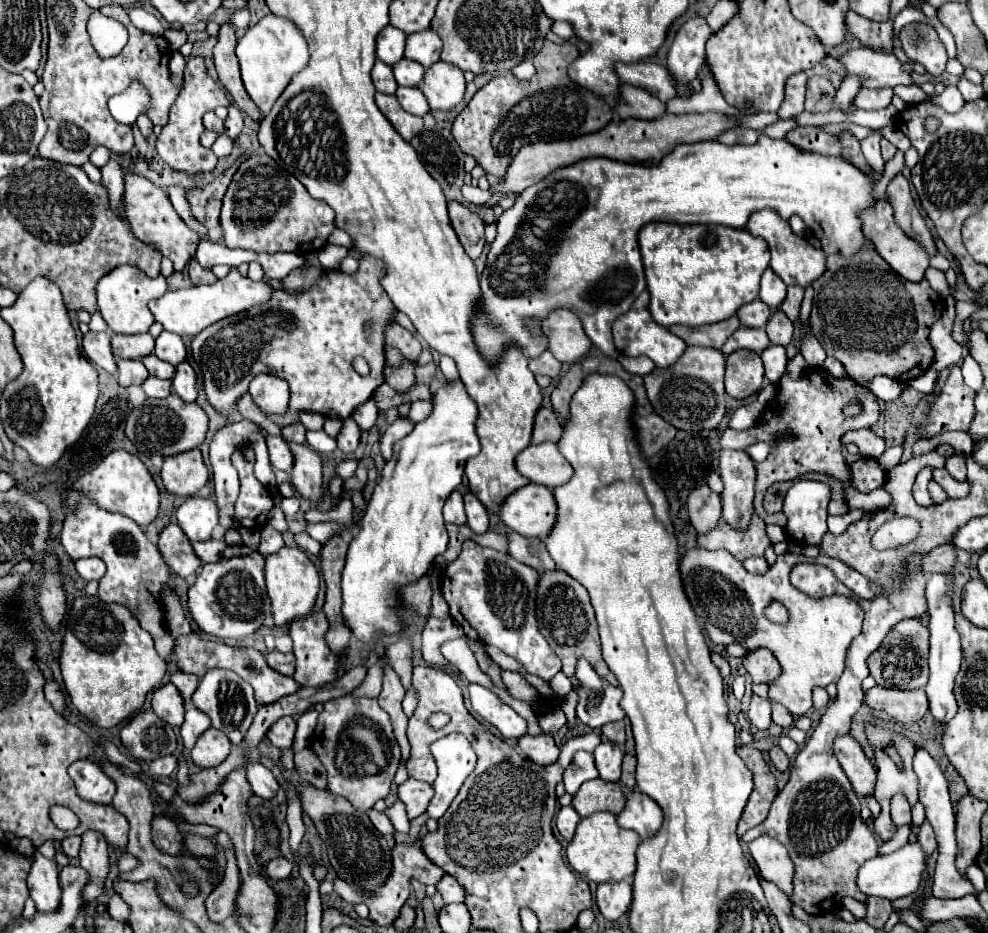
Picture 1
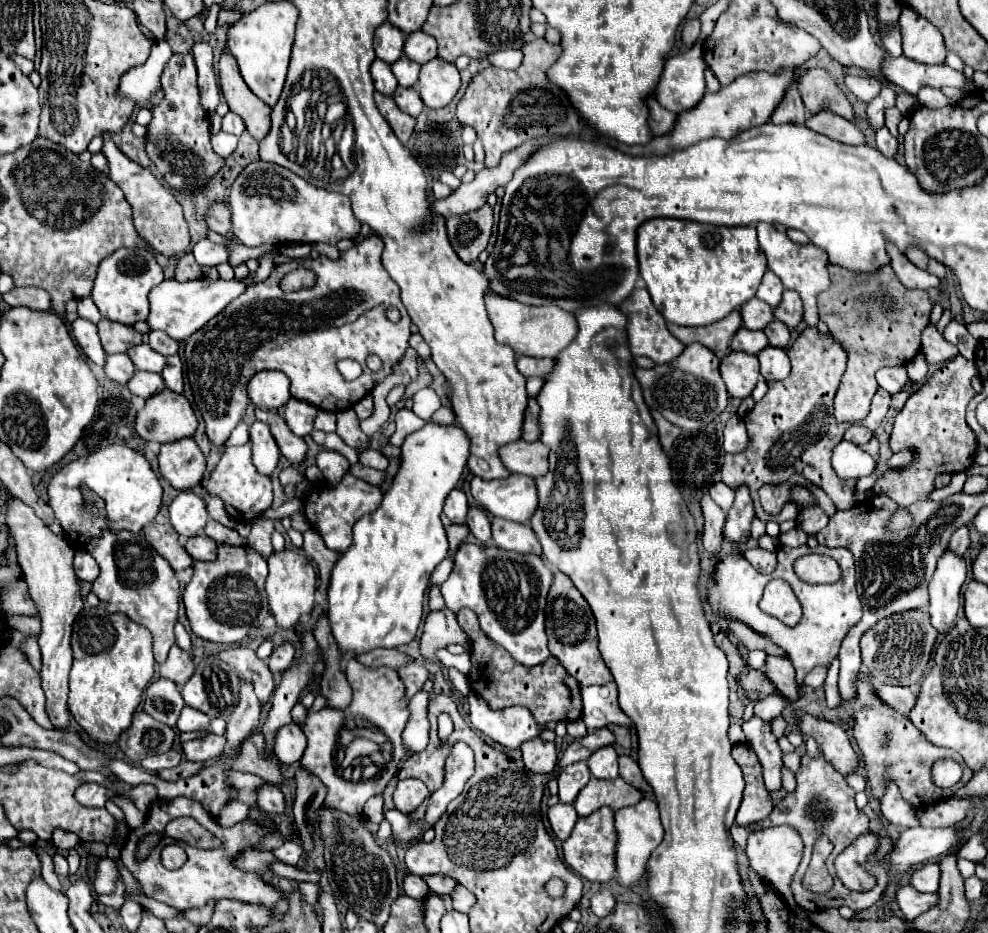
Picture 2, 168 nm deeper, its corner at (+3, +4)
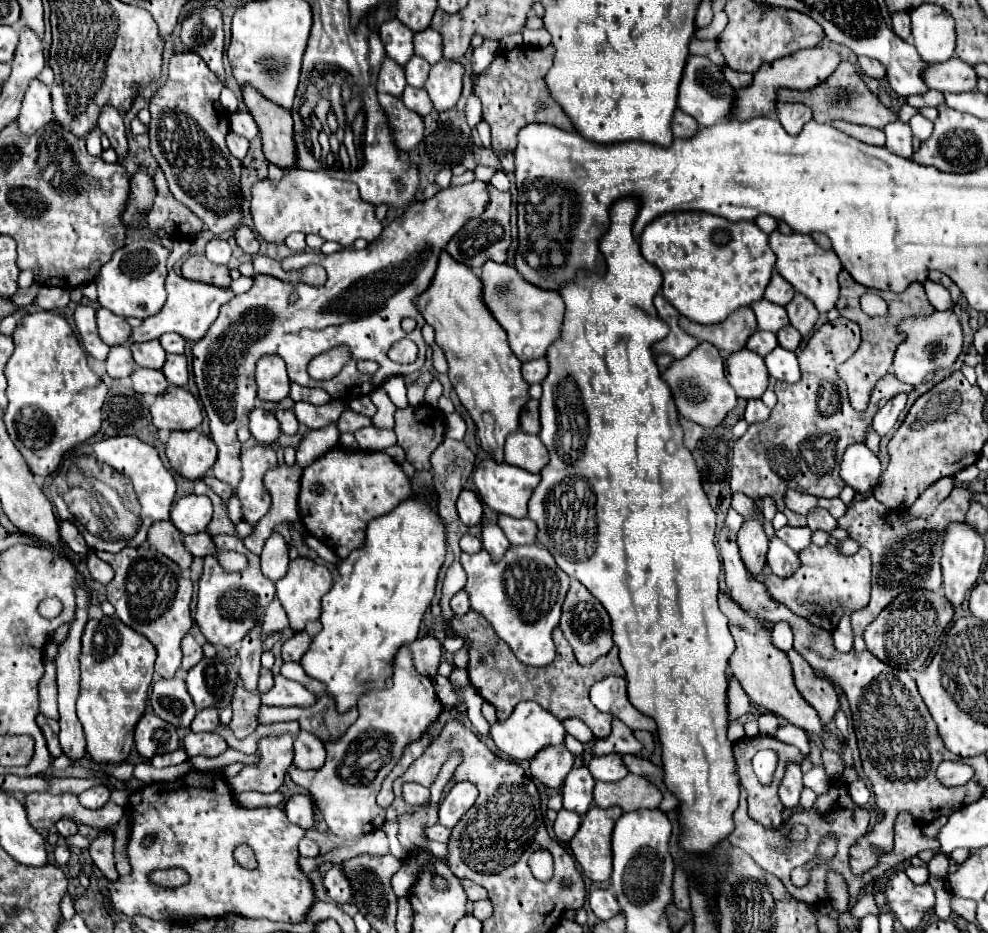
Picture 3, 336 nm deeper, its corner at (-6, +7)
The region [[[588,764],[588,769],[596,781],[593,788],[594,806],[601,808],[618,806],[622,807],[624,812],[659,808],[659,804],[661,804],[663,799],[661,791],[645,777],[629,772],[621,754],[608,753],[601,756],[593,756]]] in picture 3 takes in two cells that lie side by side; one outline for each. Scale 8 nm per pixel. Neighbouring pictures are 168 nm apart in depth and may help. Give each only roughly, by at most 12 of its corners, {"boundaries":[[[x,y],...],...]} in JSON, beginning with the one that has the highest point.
{"boundaries":[[[619,753],[593,756],[596,782],[620,781],[629,773]],[[631,772],[597,781],[594,806],[624,812],[659,808],[663,794]]]}

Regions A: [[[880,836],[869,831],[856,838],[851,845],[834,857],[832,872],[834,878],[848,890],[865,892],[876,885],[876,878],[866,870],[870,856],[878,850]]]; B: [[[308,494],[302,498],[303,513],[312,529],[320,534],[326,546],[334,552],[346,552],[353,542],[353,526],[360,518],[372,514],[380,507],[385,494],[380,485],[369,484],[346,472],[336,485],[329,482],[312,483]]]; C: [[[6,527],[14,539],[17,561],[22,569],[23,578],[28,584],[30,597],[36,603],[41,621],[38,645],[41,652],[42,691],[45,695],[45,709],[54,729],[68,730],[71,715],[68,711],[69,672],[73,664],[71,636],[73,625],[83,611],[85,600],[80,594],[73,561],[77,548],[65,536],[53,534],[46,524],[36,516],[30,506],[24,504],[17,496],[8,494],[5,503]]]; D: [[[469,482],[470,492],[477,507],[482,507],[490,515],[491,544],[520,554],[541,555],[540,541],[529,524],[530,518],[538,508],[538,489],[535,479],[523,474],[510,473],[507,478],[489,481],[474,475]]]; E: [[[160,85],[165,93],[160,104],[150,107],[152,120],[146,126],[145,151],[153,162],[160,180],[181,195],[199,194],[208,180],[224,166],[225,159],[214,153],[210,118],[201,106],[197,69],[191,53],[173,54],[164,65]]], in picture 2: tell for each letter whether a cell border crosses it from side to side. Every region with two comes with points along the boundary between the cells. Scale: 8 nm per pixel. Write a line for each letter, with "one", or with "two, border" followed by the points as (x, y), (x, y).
A: one
B: one
C: one
D: two, border (491, 518), (497, 516), (512, 521), (528, 523)
E: one

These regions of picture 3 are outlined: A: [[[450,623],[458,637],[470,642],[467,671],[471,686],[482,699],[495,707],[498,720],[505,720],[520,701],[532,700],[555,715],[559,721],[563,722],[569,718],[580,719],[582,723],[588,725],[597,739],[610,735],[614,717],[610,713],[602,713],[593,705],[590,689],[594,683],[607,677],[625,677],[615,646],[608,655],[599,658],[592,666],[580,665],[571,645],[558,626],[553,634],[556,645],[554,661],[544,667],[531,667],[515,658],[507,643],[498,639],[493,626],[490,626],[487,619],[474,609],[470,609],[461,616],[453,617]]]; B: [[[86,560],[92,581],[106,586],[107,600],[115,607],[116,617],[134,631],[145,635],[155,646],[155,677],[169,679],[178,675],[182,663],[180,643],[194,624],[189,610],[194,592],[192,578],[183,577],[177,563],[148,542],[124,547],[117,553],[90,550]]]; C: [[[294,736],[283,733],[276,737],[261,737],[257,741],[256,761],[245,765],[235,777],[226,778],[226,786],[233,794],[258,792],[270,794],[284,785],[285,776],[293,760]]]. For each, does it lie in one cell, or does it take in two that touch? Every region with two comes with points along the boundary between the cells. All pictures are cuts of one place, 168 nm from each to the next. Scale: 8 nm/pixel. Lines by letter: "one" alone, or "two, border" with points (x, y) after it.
A: one
B: two, border (96, 552), (113, 570), (113, 576), (106, 586)
C: one

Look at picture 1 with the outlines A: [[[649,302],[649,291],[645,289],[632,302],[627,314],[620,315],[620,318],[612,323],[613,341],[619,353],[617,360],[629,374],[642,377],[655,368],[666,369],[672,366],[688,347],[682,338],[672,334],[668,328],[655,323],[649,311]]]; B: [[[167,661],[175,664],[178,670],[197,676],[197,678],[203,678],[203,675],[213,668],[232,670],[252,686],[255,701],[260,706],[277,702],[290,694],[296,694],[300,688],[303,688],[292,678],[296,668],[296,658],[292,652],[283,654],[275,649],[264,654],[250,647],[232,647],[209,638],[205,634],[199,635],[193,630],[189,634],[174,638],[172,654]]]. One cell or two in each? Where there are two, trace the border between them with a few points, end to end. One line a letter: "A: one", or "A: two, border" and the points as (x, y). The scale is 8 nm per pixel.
A: two, border (619, 354), (647, 356), (656, 367)
B: two, border (265, 654), (265, 660), (271, 667), (291, 677)

